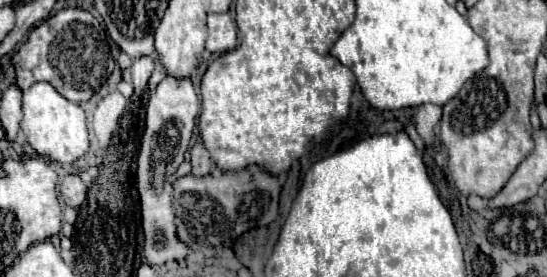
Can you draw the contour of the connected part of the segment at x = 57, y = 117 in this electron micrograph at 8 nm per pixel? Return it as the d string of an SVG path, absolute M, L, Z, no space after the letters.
M41 81L23 91L23 119L21 131L25 133L27 143L39 153L47 155L59 163L73 163L89 149L85 113L77 103L67 101L63 95L55 91L53 85Z

